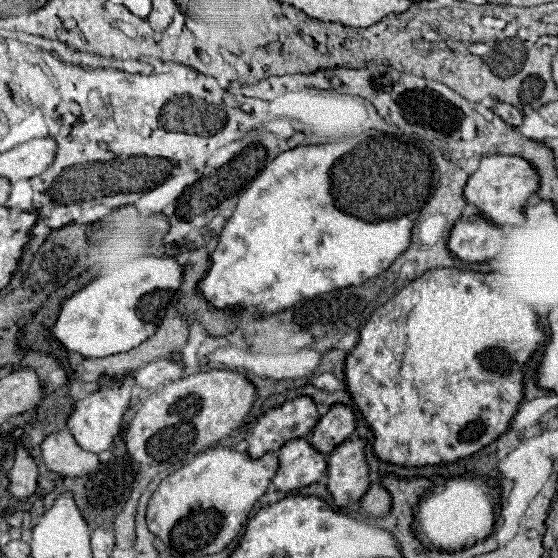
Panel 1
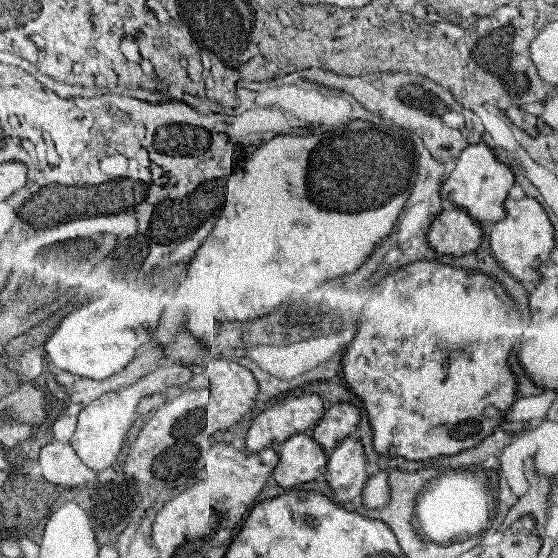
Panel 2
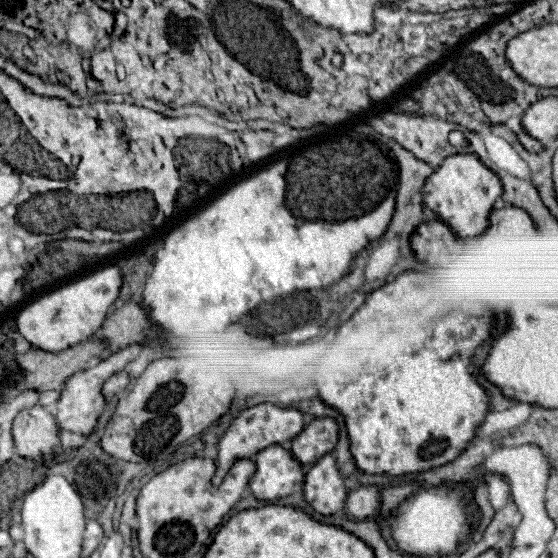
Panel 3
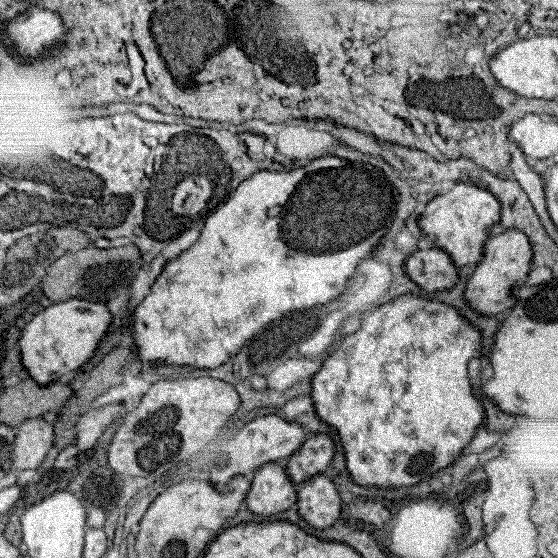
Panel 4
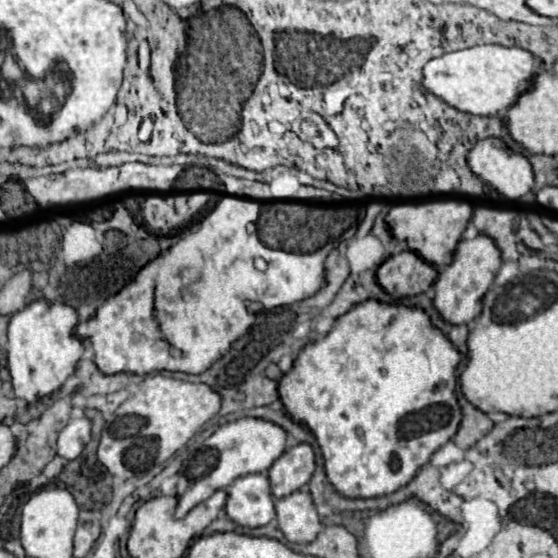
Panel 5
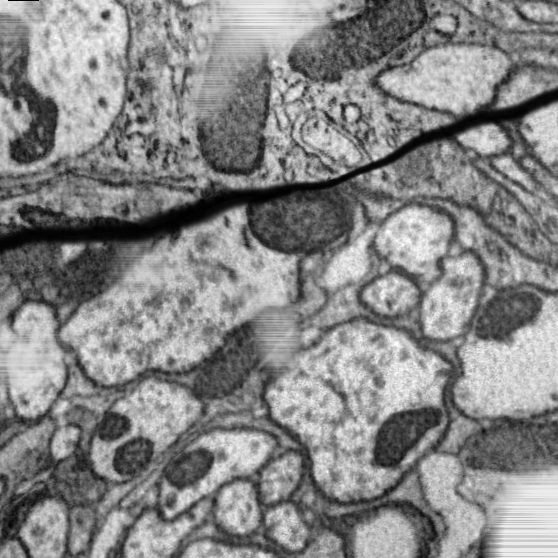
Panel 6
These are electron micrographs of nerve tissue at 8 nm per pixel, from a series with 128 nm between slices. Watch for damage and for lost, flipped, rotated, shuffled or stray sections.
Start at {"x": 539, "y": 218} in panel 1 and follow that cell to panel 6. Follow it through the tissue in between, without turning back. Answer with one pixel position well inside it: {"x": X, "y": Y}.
{"x": 446, "y": 310}

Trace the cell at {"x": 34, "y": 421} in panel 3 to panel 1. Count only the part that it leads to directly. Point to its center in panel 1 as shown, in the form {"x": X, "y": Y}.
{"x": 61, "y": 453}

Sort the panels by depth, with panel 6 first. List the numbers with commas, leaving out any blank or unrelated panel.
6, 5, 4, 3, 2, 1

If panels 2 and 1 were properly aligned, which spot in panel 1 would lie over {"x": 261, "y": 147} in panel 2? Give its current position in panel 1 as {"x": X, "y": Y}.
{"x": 268, "y": 163}

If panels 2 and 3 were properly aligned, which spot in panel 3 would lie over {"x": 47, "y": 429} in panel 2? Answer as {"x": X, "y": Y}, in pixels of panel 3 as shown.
{"x": 29, "y": 398}

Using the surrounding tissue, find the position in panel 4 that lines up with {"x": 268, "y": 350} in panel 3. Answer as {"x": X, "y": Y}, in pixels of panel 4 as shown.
{"x": 277, "y": 363}

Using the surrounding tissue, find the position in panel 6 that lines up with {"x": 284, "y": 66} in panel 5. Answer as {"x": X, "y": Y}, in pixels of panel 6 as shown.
{"x": 287, "y": 67}

